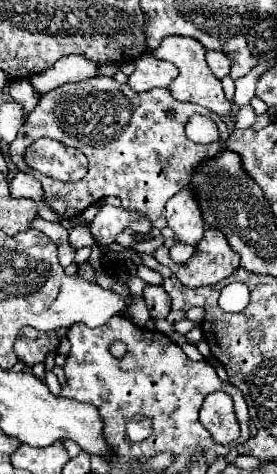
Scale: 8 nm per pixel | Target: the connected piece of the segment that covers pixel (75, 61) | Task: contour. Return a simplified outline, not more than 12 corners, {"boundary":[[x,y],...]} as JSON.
{"boundary":[[82,56],[60,58],[30,78],[40,94],[98,75],[99,65]]}

